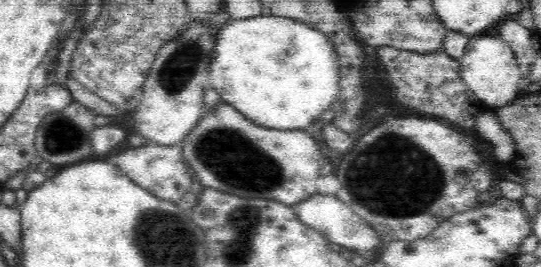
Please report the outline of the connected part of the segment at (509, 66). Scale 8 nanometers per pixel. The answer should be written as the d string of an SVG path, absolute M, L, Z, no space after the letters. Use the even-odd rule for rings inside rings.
M479 35L471 37L465 54L458 58L460 62L459 72L462 80L466 82L477 98L485 106L499 109L507 104L513 103L521 95L521 84L523 83L519 61L507 42L499 37Z

